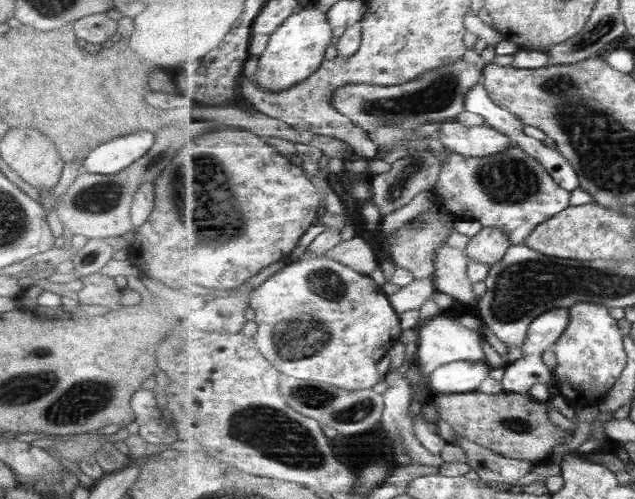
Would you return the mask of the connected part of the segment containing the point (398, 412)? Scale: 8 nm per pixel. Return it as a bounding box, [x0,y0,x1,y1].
[380,342,444,467]

